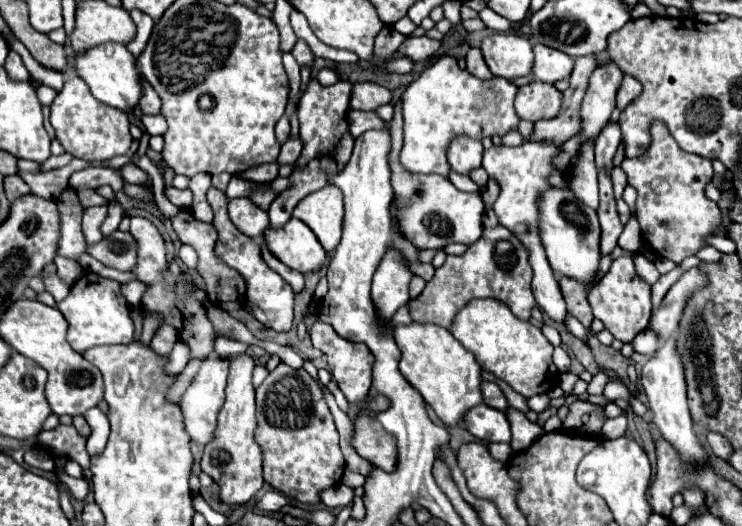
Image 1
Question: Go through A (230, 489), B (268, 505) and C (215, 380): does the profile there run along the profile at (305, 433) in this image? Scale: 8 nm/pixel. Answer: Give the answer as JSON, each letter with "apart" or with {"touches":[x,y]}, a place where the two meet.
{"A":{"touches":[254,437]},"B":{"touches":[285,495]},"C":"apart"}

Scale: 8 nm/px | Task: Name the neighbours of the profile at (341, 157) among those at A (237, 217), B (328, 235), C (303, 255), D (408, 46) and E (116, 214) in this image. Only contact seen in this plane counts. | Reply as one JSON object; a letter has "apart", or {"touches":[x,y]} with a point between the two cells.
{"A":{"touches":[268,217]},"B":{"touches":[305,196]},"C":{"touches":[282,225]},"D":"apart","E":"apart"}

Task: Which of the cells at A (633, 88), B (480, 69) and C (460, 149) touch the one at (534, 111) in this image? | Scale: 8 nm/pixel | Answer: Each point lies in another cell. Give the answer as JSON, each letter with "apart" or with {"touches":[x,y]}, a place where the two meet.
{"A":"apart","B":"apart","C":"apart"}

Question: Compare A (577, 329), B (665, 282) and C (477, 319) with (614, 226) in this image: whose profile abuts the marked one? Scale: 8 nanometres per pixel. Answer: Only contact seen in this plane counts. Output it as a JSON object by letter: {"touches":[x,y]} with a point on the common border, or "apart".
{"A":"apart","B":"apart","C":"apart"}

